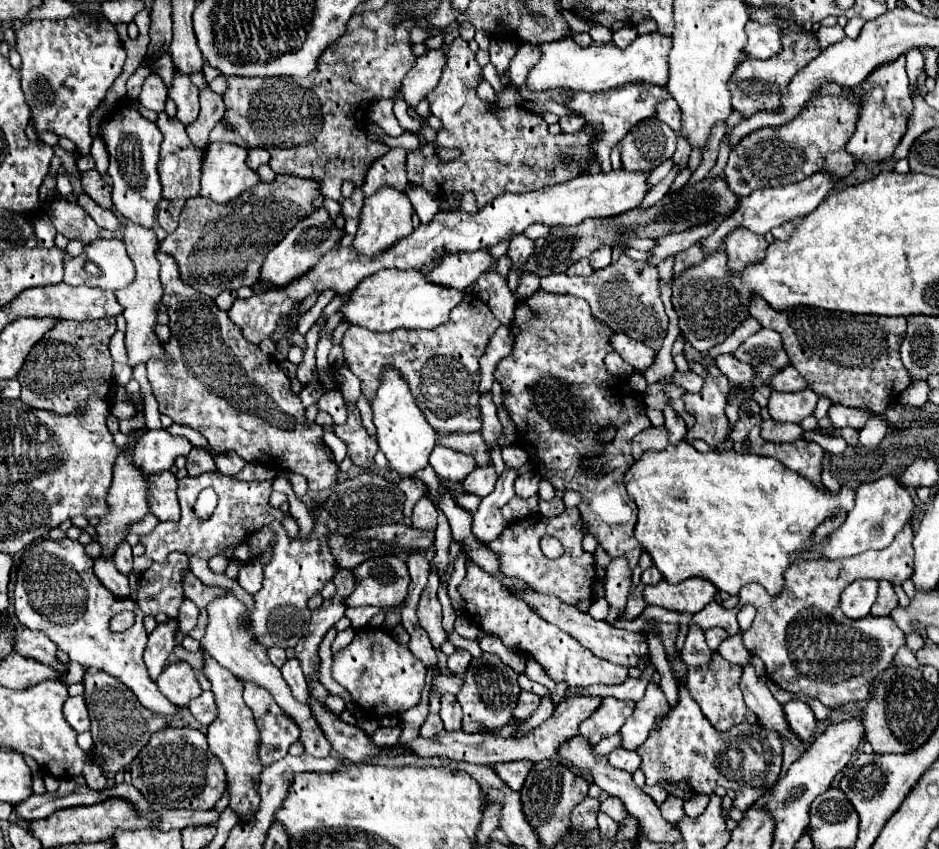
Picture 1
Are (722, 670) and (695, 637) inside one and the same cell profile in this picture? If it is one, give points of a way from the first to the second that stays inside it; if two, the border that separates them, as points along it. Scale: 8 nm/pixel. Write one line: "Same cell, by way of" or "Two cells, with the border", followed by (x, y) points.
Two cells, with the border (688, 666), (707, 665), (707, 663), (711, 661), (711, 657), (713, 656), (714, 652)

